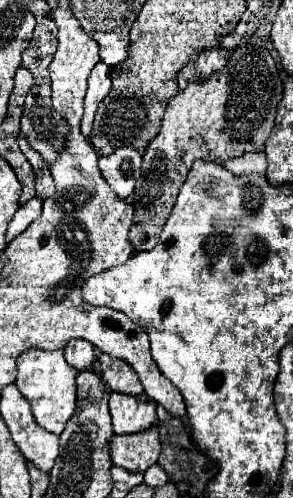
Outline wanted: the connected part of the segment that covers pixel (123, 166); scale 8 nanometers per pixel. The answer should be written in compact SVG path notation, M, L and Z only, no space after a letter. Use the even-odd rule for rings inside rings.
M118 147L112 155L98 159L104 179L120 197L128 197L140 177L142 155L134 147Z

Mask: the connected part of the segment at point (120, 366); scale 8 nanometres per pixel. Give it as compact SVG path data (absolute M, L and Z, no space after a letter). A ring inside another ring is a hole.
M100 355L100 367L102 367L102 379L112 391L128 393L128 395L144 393L136 371L128 363L110 355Z

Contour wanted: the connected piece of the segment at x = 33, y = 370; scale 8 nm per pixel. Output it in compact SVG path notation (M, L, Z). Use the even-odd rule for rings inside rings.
M28 349L18 357L18 377L16 385L20 393L30 401L36 423L50 433L60 435L70 421L76 407L76 375L78 371L66 363L62 351Z

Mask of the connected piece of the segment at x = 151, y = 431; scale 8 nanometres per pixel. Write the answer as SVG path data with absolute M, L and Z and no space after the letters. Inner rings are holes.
M158 423L140 433L114 435L112 439L112 463L128 471L144 473L150 465L158 461L160 437Z

